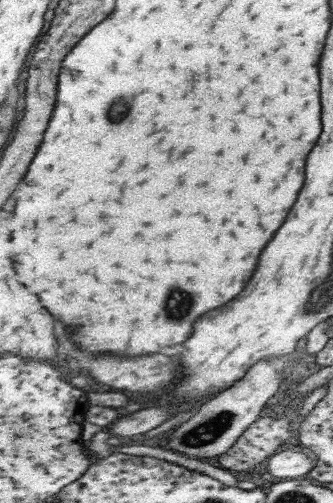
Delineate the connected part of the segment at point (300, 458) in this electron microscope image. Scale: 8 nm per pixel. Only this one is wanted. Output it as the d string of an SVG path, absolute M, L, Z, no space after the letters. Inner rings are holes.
M291 446L269 458L267 470L277 481L302 479L316 467L316 463L312 457Z

